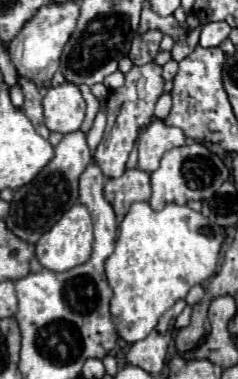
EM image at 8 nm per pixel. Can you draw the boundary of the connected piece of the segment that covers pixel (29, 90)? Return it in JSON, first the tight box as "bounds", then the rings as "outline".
{"bounds":[18,76,50,138],"outline":[[[18,76],[18,84],[22,88],[22,94],[24,94],[24,114],[28,116],[28,120],[34,124],[36,132],[42,136],[42,138],[48,138],[50,136],[50,130],[44,126],[44,116],[42,116],[42,94],[38,92],[38,86],[24,78],[24,76]]]}

